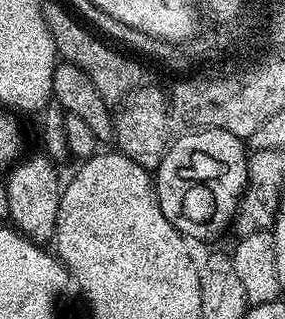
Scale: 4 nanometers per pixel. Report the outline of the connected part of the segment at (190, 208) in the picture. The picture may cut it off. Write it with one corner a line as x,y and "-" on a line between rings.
195,130
173,141
155,171
159,208
186,239
213,238
232,223
247,180
247,146
226,130

